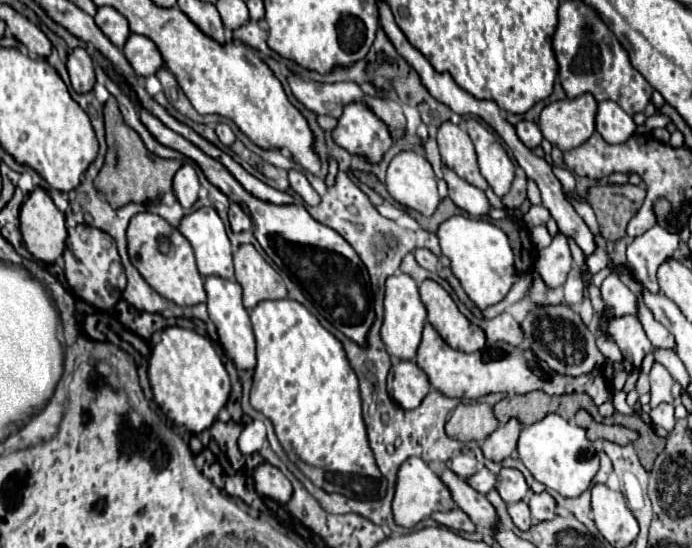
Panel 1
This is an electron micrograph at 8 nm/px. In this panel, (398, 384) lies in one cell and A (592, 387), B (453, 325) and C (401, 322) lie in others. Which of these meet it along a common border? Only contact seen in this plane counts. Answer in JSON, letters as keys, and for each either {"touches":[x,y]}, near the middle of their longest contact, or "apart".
{"A":{"touches":[423,372]},"B":"apart","C":{"touches":[404,360]}}

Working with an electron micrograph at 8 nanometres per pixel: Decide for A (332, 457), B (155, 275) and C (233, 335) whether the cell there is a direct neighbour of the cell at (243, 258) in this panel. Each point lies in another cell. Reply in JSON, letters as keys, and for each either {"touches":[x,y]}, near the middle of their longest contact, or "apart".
{"A":{"touches":[266,299]},"B":"apart","C":{"touches":[242,294]}}

